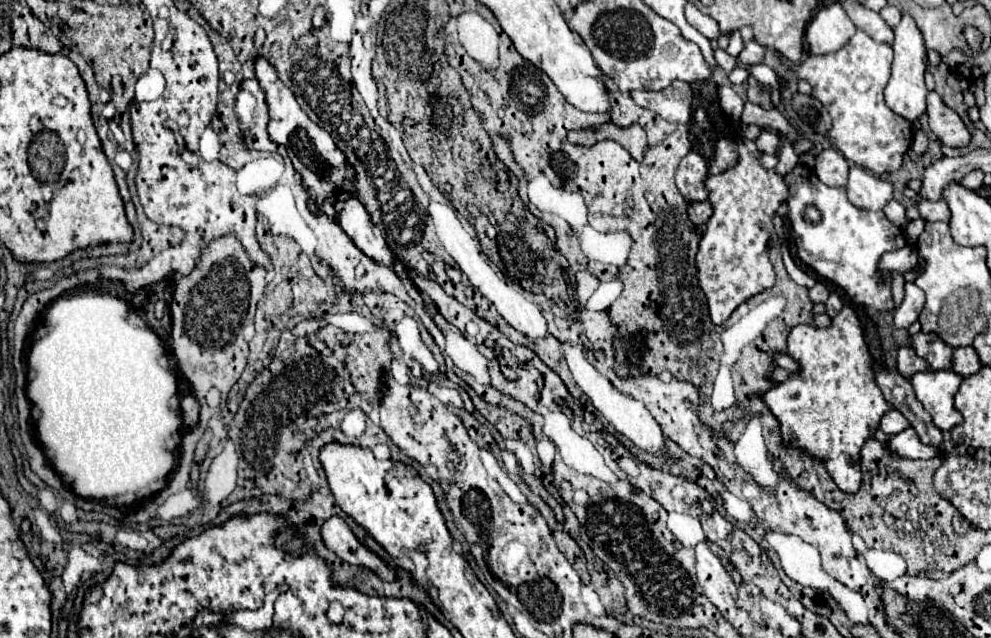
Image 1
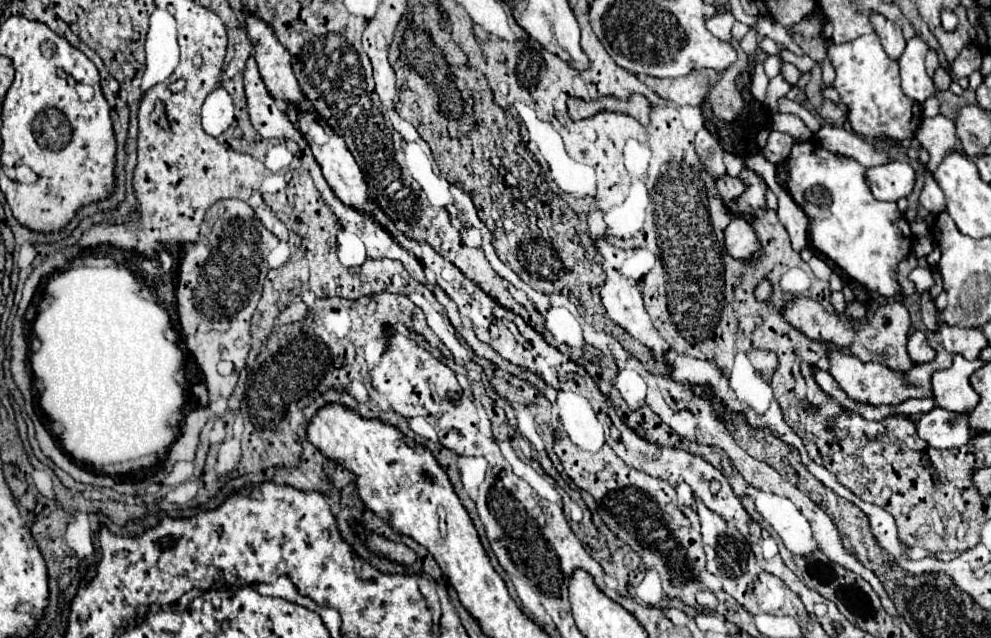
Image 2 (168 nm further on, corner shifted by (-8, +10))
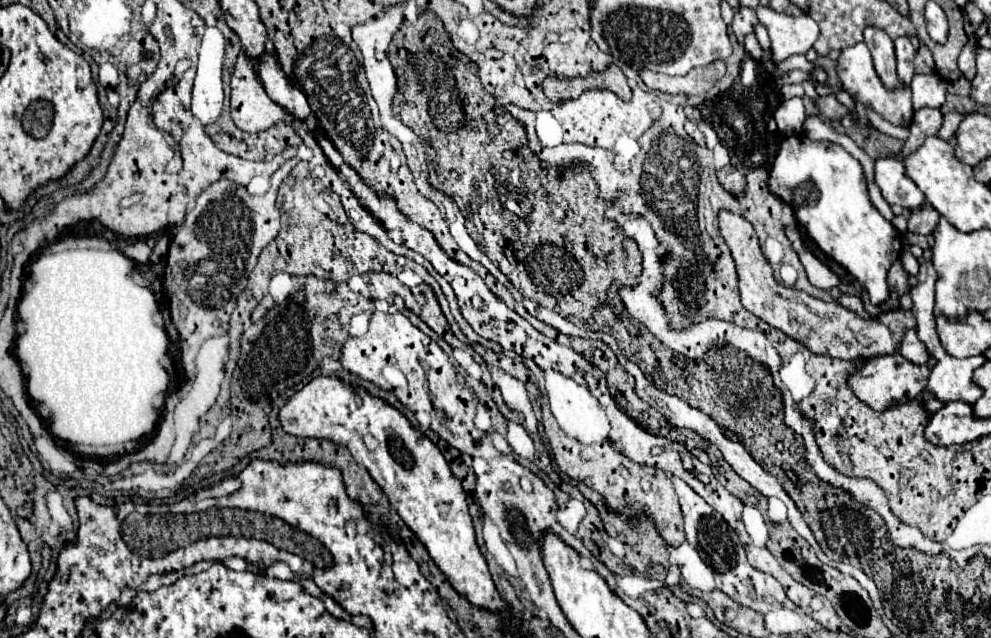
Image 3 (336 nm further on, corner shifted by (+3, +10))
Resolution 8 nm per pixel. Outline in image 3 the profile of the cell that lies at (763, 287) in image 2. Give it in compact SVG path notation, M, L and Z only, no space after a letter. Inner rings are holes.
M722 210L718 218L720 218L720 232L736 262L740 300L748 312L756 314L760 320L778 328L786 336L802 342L814 354L828 354L840 360L870 360L874 356L894 354L898 350L898 344L894 342L890 328L884 326L882 322L874 318L862 318L856 312L846 310L838 302L822 302L818 298L808 296L806 292L778 284L772 276L770 264L760 252L760 244L750 222L728 210Z

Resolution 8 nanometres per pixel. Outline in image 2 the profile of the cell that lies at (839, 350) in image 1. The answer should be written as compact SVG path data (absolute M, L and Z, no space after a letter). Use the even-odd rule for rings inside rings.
M831 352L829 354L829 364L831 364L831 370L829 374L839 382L839 386L847 392L849 398L857 400L857 402L865 402L865 404L873 404L873 406L879 406L879 404L891 404L891 406L897 406L909 398L931 398L933 394L919 394L921 388L925 386L931 386L931 384L921 384L923 380L921 378L929 378L931 382L931 374L939 368L937 362L931 362L929 366L915 366L915 370L919 368L919 374L921 376L909 376L909 382L901 382L901 372L897 370L891 370L883 364L877 364L877 362L867 362L863 364L861 360L857 360L855 356L851 354L845 354L845 352ZM925 368L925 370L923 370ZM917 392L917 394L915 394Z

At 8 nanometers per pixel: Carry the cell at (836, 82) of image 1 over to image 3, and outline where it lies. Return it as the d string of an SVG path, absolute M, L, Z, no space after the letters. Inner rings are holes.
M858 42L850 48L844 48L836 60L836 72L838 72L838 80L842 82L844 90L856 98L862 106L870 106L872 110L876 110L884 120L896 124L896 126L904 126L908 128L910 126L910 120L914 116L914 110L912 110L912 94L910 94L910 88L908 86L898 86L898 88L886 88L882 84L882 80L878 78L876 70L874 70L874 64L872 64L872 56L870 56L870 50L864 42Z

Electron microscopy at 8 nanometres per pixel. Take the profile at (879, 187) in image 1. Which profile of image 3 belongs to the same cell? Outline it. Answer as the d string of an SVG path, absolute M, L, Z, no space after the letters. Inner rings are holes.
M894 158L876 160L874 182L888 204L900 204L902 208L918 208L926 202L918 186L906 176L906 168L900 160Z

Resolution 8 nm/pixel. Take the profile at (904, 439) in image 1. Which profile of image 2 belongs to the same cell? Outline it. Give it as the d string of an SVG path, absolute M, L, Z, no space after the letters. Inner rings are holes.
M935 406L931 412L923 414L917 420L919 438L923 438L933 448L957 448L973 438L973 430L969 428L969 416L943 410Z

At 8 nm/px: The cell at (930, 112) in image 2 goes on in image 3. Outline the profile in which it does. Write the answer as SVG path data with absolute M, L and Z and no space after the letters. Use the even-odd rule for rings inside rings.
M916 74L912 79L912 105L914 110L924 106L940 108L946 98L946 80L938 74Z

